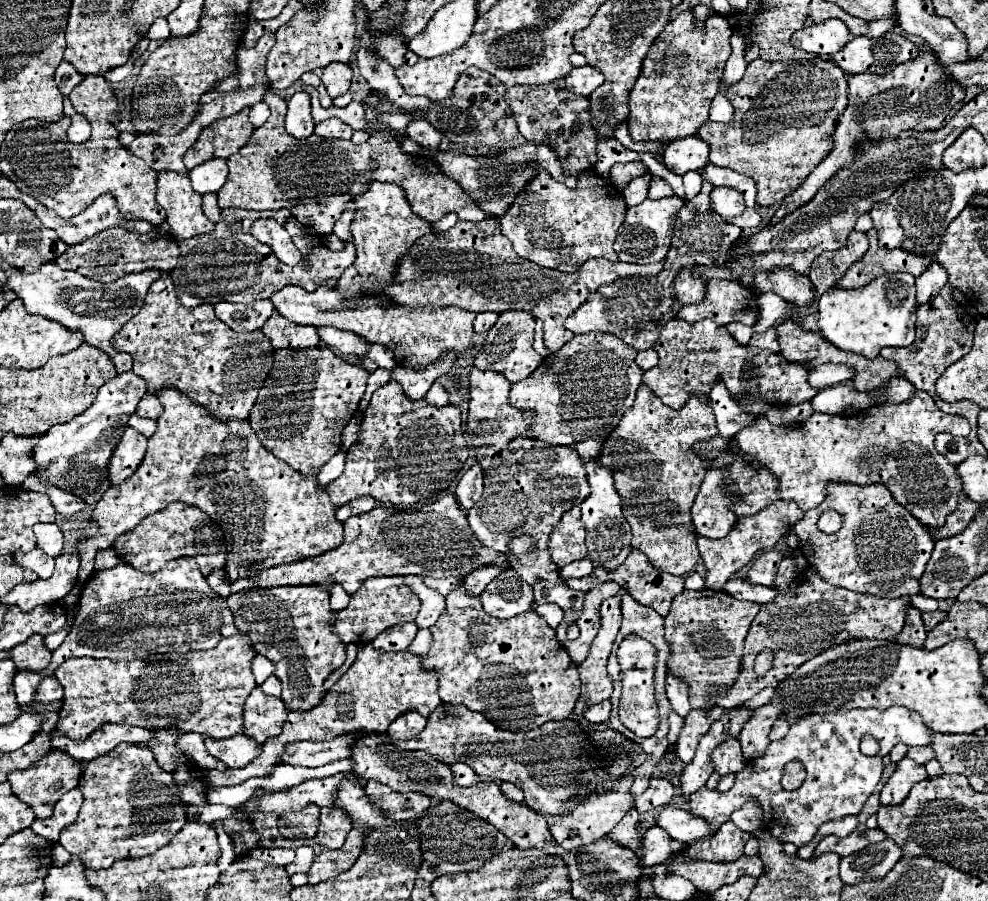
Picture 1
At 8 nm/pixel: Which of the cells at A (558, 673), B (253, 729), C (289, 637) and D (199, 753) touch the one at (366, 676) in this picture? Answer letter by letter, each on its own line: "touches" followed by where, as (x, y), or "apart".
A: touches (436, 677)
B: touches (279, 732)
C: touches (311, 708)
D: touches (218, 769)

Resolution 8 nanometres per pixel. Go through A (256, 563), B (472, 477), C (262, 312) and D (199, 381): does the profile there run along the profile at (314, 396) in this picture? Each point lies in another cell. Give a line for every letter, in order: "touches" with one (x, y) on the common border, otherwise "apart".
A: touches (275, 455)
B: apart
C: apart
D: touches (271, 366)

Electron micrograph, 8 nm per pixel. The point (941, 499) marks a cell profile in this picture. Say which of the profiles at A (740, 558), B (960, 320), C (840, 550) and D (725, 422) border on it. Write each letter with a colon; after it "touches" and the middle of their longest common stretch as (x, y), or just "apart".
A: touches (793, 501)
B: touches (923, 389)
C: touches (869, 484)
D: touches (744, 427)

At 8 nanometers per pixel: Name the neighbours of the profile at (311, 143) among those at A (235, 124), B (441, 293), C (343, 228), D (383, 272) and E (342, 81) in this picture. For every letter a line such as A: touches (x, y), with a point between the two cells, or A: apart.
A: touches (243, 146)
B: touches (473, 221)
C: touches (341, 214)
D: touches (404, 194)
E: apart

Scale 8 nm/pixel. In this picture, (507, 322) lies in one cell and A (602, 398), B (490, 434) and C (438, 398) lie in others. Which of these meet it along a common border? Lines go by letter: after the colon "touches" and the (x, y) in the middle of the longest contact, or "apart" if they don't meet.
A: touches (531, 373)
B: touches (494, 371)
C: apart

